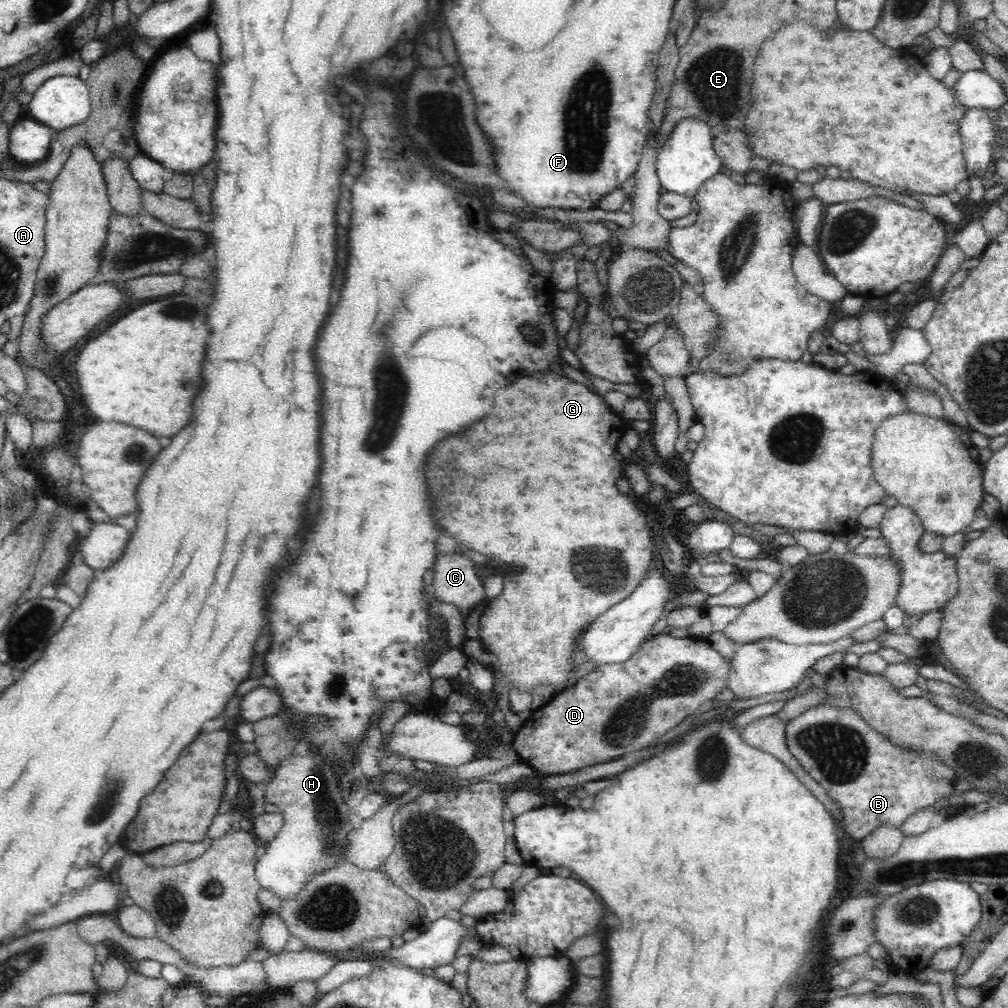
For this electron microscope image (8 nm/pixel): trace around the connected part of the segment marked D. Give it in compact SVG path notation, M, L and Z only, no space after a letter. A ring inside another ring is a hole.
M666 631L658 633L646 642L643 642L640 648L624 662L611 663L606 666L598 667L596 671L590 672L580 678L580 682L577 682L572 690L568 690L568 692L556 696L548 706L536 710L536 712L530 716L530 720L528 720L526 724L523 724L516 733L516 737L513 738L511 742L512 749L520 761L524 762L538 774L544 776L567 775L582 768L588 768L588 766L596 766L598 764L618 760L622 758L622 756L626 756L626 754L638 752L651 747L653 742L658 741L661 737L667 734L667 732L686 721L690 715L698 712L698 708L700 708L702 704L706 701L713 700L717 694L720 694L726 688L730 671L731 660L722 657L720 653L714 649L710 640L693 638L692 636L678 639L668 635Z

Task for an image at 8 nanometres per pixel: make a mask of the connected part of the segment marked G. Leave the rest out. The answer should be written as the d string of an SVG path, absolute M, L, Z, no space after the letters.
M554 372L518 376L512 382L514 384L510 388L500 389L496 396L496 402L490 410L490 416L484 422L480 422L476 426L476 430L468 430L462 436L448 438L446 442L440 442L432 450L426 470L428 470L428 484L430 484L432 500L438 510L434 516L436 516L438 524L442 524L442 528L446 528L458 540L461 548L482 552L484 556L488 556L490 560L496 560L500 564L516 564L516 566L522 567L520 572L508 572L508 574L502 575L503 588L500 596L496 596L496 598L484 596L482 602L465 618L464 648L460 647L459 650L467 658L466 662L474 661L486 669L490 668L494 672L494 676L496 676L496 672L502 672L508 678L510 688L516 686L518 690L532 692L534 688L540 688L546 684L562 686L564 680L570 678L572 670L576 668L570 662L570 658L574 656L572 638L576 640L590 623L604 614L604 611L631 595L633 590L636 590L636 587L644 580L647 572L656 565L652 565L654 547L652 547L650 530L646 525L645 516L634 504L630 504L630 500L621 494L614 484L622 472L622 464L618 460L614 460L616 442L625 432L622 420L608 410L606 402L600 396L594 396L582 384L575 384L566 378L560 378Z

